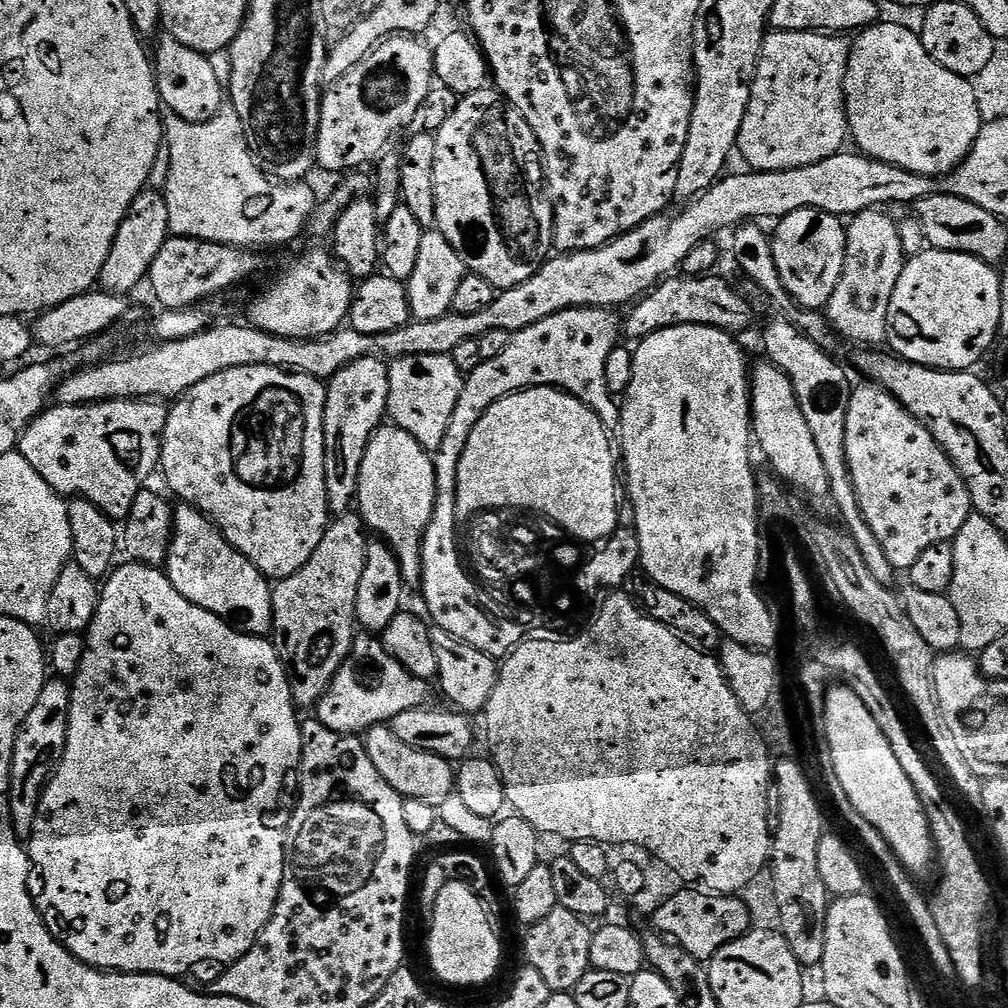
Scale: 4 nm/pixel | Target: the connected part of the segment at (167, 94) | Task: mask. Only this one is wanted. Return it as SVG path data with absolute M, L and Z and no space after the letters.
M164 38L156 48L156 56L154 52L154 71L160 103L171 115L186 122L206 122L225 107L226 88L219 84L205 53L182 46L177 40Z

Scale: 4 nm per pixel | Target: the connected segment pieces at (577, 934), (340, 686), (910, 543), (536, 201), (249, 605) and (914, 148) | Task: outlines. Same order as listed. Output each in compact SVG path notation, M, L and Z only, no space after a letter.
M557 905L542 922L533 925L527 932L527 963L538 970L553 991L573 991L582 977L591 969L590 942L593 929L587 921L572 911Z
M368 639L372 640L366 641L365 644L360 644L361 642L353 643L351 654L345 658L343 666L338 670L336 677L332 679L332 684L322 694L319 702L316 703L315 719L335 732L364 734L370 728L387 725L395 716L406 710L423 708L429 703L429 681L410 674L410 670L406 670L406 666L402 666L402 662L392 656L379 639Z
M864 382L861 388L859 385L852 389L846 410L846 460L862 514L897 570L912 568L918 554L922 554L926 546L955 540L958 530L962 530L968 517L973 515L966 482L944 448L932 436L927 423L912 416L892 393L871 382Z
M489 86L463 97L434 135L436 228L454 246L471 275L486 278L497 290L526 282L554 248L552 201L546 191L542 153L534 130L500 91Z
M180 502L175 505L166 575L186 599L234 622L241 632L263 637L271 633L273 585L269 577L258 571L225 538L215 520L204 515L195 504Z
M877 22L863 29L850 44L848 73L844 79L848 132L863 155L917 172L919 176L943 178L968 155L982 127L973 81L934 62L913 29L911 32L904 24L884 23Z

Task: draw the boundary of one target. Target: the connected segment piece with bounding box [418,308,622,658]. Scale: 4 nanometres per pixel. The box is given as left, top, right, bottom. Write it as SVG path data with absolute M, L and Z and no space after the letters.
M567 308L515 333L496 358L483 360L475 370L464 376L458 406L454 406L450 426L446 426L446 438L442 438L442 446L438 446L434 453L432 465L436 471L436 505L420 547L422 570L418 587L424 591L424 604L432 615L431 623L436 623L439 631L448 632L454 638L482 650L487 656L507 657L525 639L525 625L506 618L501 601L492 600L493 593L473 579L460 559L460 549L456 546L459 460L471 431L490 406L496 400L526 388L550 386L568 392L588 406L607 429L619 429L621 405L606 386L606 358L610 358L612 351L618 347L619 340L616 339L622 336L621 321L616 321L614 313L606 308Z

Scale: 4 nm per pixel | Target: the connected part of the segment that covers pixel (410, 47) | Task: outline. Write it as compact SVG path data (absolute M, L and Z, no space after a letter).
M412 34L388 37L354 70L346 70L342 78L323 89L314 141L314 160L319 167L344 173L359 169L359 164L375 161L387 149L388 139L399 128L415 121L434 83L433 49L420 40Z

